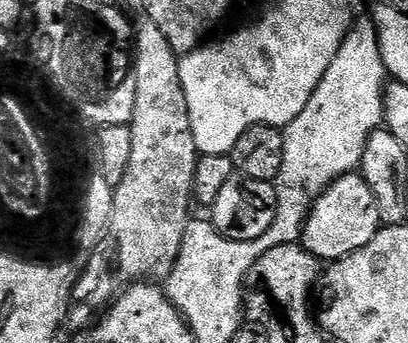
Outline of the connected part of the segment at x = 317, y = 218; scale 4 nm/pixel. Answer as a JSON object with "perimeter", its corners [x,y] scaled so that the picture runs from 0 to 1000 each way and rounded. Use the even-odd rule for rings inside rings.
{"perimeter":[[[885,507],[838,513],[770,595],[740,668],[738,708],[782,764],[816,764],[902,717],[934,653],[922,577],[892,516]]]}

